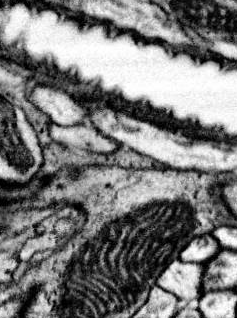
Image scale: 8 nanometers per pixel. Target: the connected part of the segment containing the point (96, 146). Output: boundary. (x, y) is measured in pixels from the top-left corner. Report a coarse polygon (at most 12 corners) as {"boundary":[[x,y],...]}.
{"boundary":[[50,125],[54,141],[110,155],[118,143],[86,125]]}

